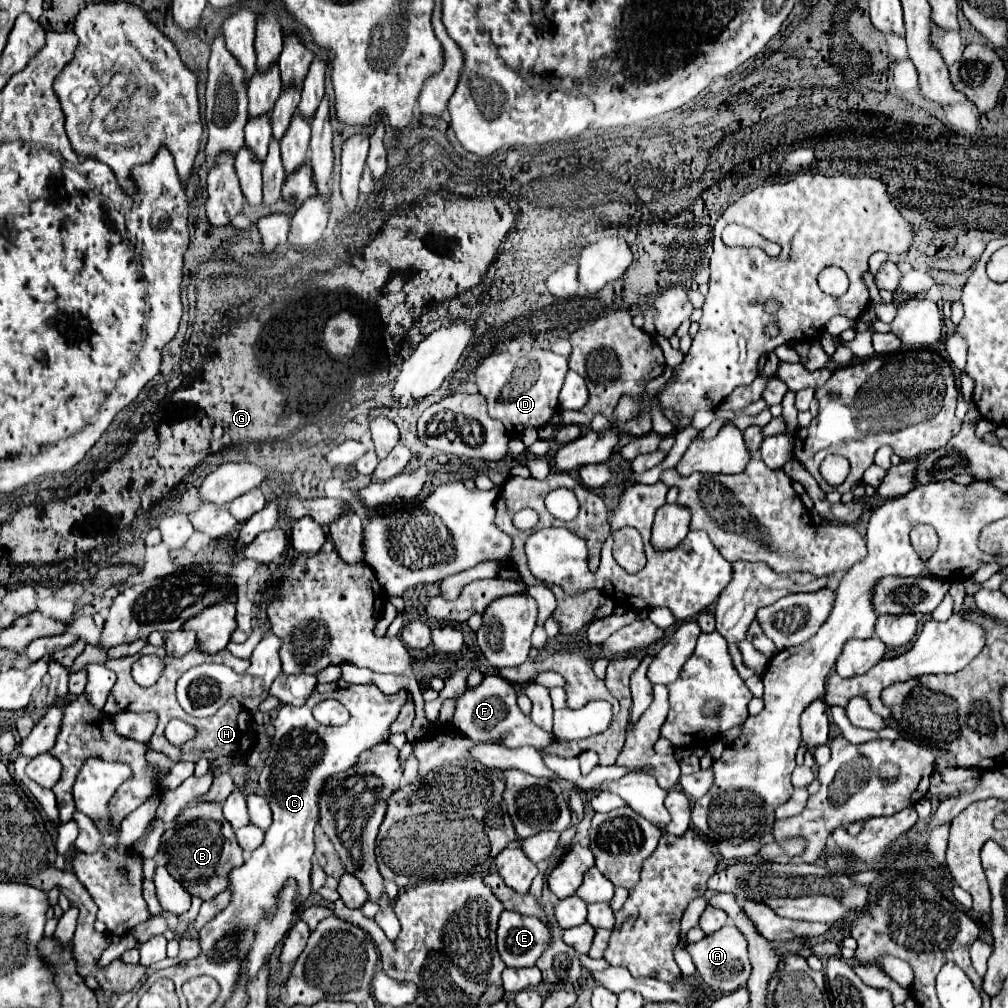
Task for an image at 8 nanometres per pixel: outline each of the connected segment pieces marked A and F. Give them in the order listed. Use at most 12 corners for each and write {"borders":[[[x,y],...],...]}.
{"borders":[[[735,926],[687,944],[705,984],[747,984],[747,940]],[[497,674],[457,700],[453,724],[471,740],[503,738],[539,752],[553,734],[517,706]]]}

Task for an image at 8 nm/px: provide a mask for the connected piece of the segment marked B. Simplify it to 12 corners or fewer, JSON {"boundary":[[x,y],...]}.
{"boundary":[[193,802],[163,834],[167,870],[211,900],[243,864],[219,804]]}

